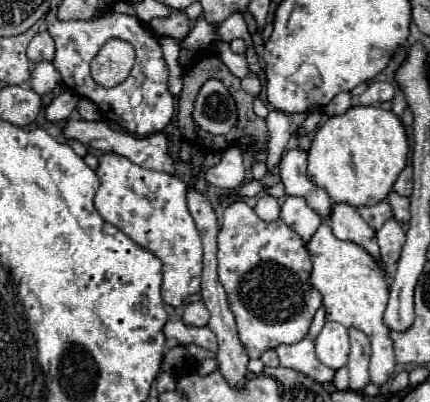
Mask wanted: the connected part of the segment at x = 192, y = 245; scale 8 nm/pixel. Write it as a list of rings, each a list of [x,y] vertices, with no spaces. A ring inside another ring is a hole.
[[[106,153],[100,159],[100,167],[96,169],[96,175],[102,183],[94,197],[94,205],[96,205],[96,211],[102,215],[102,219],[112,223],[114,227],[118,227],[136,245],[148,249],[152,255],[156,255],[162,261],[162,273],[164,273],[162,299],[164,299],[164,303],[178,307],[178,305],[182,305],[182,301],[188,295],[198,293],[200,291],[200,273],[202,273],[202,241],[200,241],[200,233],[194,225],[194,219],[188,211],[188,205],[186,205],[188,183],[176,175],[144,169],[116,153]]]

